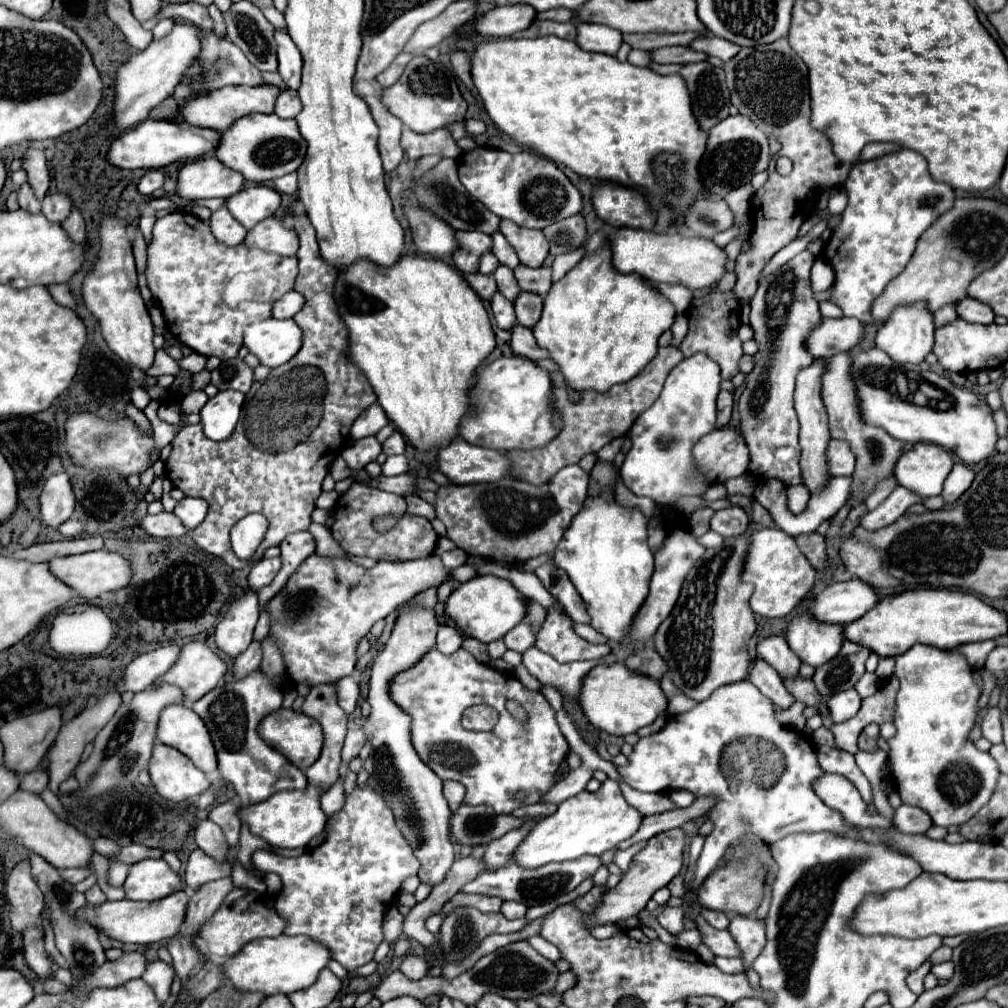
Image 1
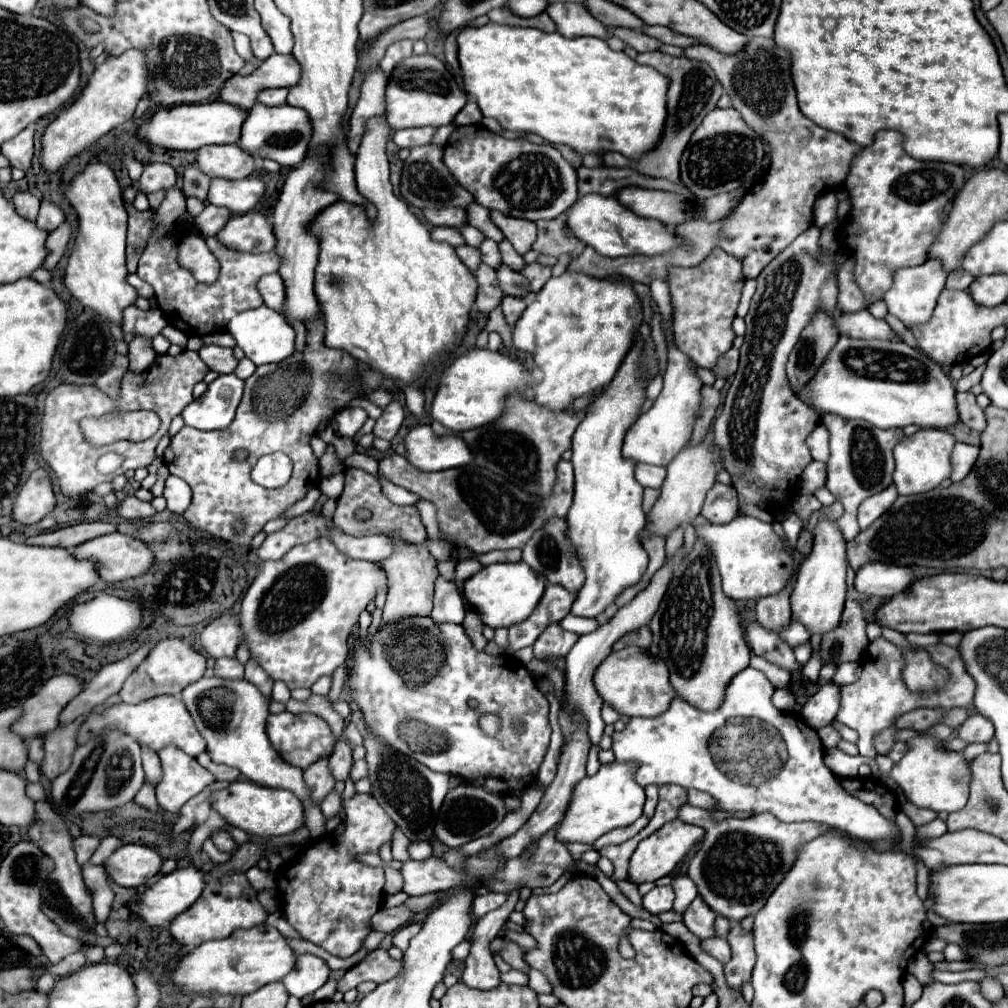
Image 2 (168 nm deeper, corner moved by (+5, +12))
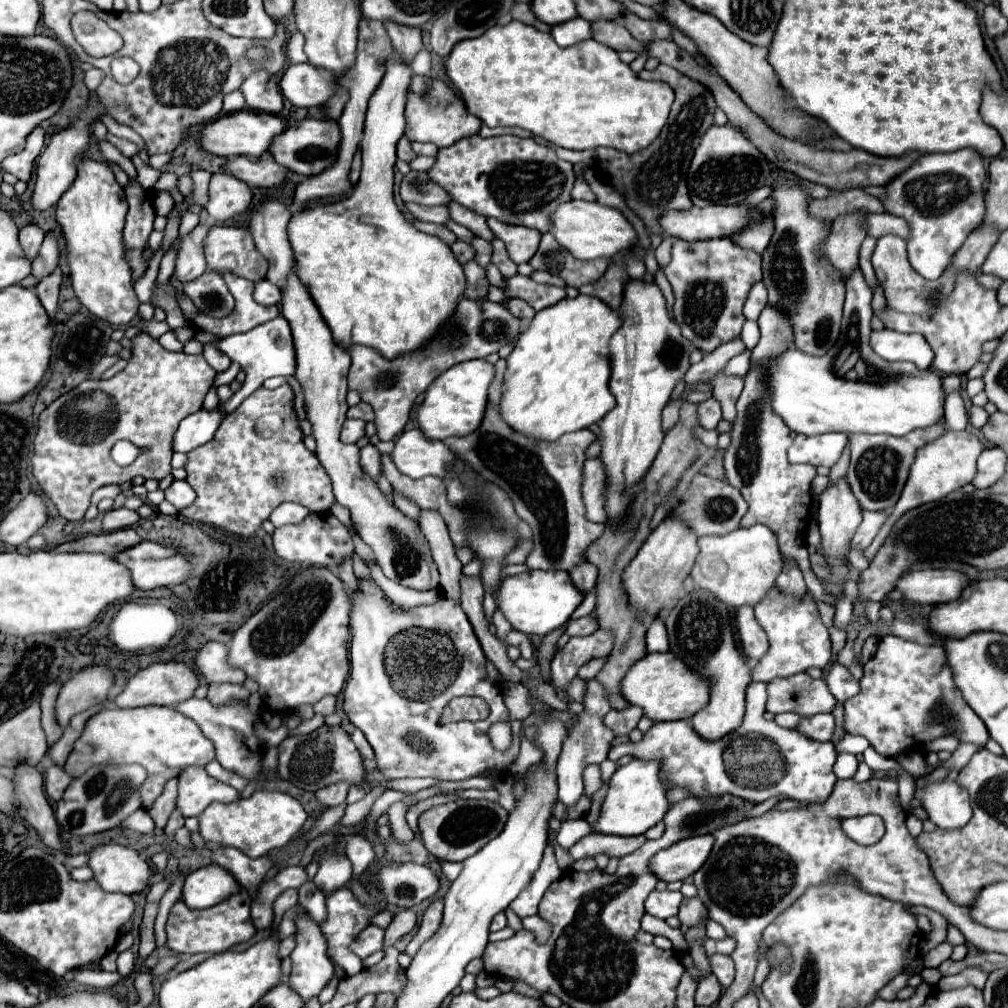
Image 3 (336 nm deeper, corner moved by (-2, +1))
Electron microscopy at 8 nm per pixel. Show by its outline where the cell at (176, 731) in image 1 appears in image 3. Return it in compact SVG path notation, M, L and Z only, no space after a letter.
M144 706L144 708L104 708L98 714L94 714L82 732L82 736L76 740L74 750L70 752L66 760L66 772L74 778L84 774L94 764L142 764L148 770L148 778L142 786L142 806L148 808L160 794L166 784L166 780L176 778L182 768L186 766L206 766L210 760L214 760L214 746L210 740L206 740L200 732L200 728L180 712L174 712L170 706Z

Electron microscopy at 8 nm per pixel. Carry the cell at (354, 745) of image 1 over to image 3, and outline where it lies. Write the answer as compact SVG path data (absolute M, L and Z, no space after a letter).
M338 782L338 784L332 784L332 786L320 788L316 792L316 800L320 804L324 804L324 806L338 806L338 804L342 804L346 800L348 788L350 788L348 782Z

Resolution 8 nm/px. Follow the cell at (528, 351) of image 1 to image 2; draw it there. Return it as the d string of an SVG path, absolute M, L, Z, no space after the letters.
M507 295L507 297L503 297L501 307L503 307L503 313L505 313L507 323L509 323L509 325L515 325L515 321L521 317L521 313L523 313L525 307L527 307L527 299Z

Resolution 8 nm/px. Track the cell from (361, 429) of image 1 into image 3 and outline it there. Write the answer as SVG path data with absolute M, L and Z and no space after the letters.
M346 420L342 426L340 440L344 444L356 444L366 434L366 422L364 420Z

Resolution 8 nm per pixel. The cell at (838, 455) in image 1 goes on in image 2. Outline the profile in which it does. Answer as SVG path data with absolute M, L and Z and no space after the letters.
M817 425L805 439L809 451L811 451L811 457L817 459L817 461L827 461L829 459L829 431L825 429L825 425Z

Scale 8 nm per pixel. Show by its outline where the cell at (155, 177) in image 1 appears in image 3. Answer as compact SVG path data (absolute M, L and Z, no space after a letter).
M156 190L152 202L154 202L154 210L158 216L168 216L170 210L174 208L174 198L168 190Z

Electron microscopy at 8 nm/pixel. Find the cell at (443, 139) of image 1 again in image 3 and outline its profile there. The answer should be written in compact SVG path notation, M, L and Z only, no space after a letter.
M412 142L412 150L418 156L436 156L436 152L438 152L438 148L430 142Z

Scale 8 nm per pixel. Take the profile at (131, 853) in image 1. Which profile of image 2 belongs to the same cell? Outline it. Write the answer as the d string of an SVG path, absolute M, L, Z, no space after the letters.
M81 835L75 839L75 853L77 853L77 861L79 865L87 863L91 859L91 855L95 853L95 849L99 847L99 837L91 837L91 835Z

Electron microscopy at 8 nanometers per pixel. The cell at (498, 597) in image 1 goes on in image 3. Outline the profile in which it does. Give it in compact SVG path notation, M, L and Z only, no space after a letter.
M530 570L504 578L494 592L494 600L514 630L530 636L544 636L550 630L562 626L572 616L572 612L582 602L582 596L574 588L570 576L562 570Z

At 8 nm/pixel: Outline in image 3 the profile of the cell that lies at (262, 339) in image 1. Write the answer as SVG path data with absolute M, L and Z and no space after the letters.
M278 316L270 322L264 322L244 334L234 334L228 338L222 338L216 342L210 343L216 346L220 352L224 352L226 356L230 356L232 362L238 362L242 366L242 370L246 372L246 380L240 388L240 392L234 394L232 398L232 406L224 406L226 412L234 412L238 408L238 404L248 398L258 386L262 386L262 382L266 378L272 376L294 376L294 344L292 344L292 334L290 334L290 326L286 322L284 316Z

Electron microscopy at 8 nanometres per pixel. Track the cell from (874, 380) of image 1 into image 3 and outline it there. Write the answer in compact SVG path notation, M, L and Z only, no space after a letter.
M856 270L846 282L846 302L842 332L826 356L806 356L790 348L772 368L768 380L772 388L772 406L778 416L798 434L818 436L826 432L866 432L904 436L918 428L928 428L944 418L942 376L932 370L920 370L912 362L882 360L868 344L872 318L872 290Z

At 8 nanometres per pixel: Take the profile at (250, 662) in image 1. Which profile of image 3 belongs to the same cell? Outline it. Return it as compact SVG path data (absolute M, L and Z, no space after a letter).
M210 684L208 688L208 700L212 704L224 704L230 698L236 700L248 700L250 692L242 684Z

